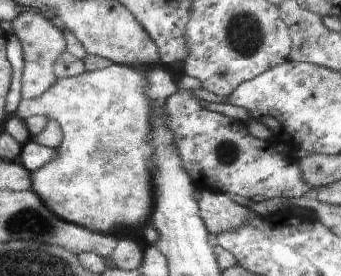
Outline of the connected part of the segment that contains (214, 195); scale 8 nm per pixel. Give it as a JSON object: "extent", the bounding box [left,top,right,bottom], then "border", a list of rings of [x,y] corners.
{"extent":[200,189,252,237],"border":[[[201,189],[200,193],[200,218],[204,220],[204,226],[212,237],[226,230],[236,230],[242,222],[252,218],[252,211],[234,202],[227,193],[207,189]]]}

